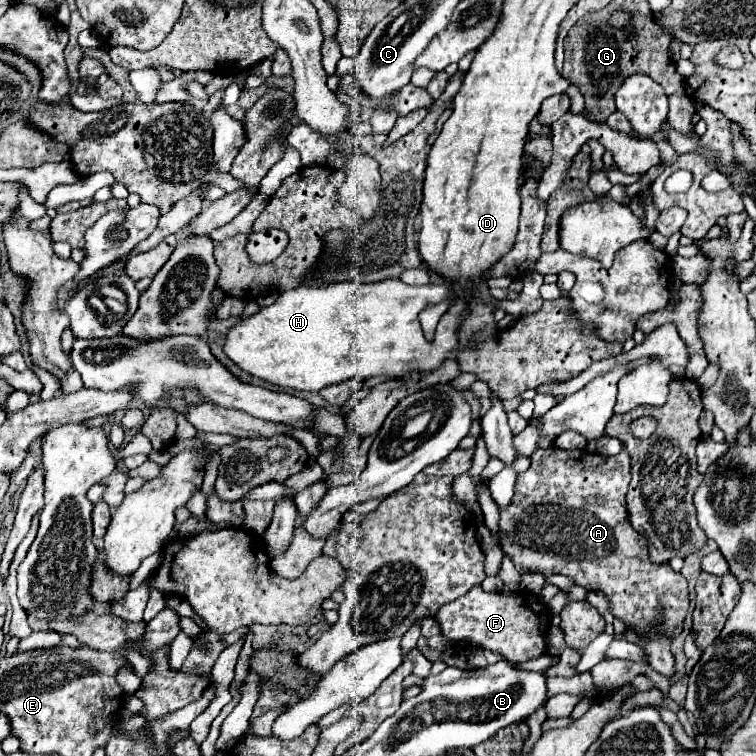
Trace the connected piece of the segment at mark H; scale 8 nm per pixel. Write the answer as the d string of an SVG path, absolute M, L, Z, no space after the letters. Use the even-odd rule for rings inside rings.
M382 280L374 284L360 282L340 282L320 288L298 286L294 290L282 292L274 304L260 308L256 314L244 318L226 332L224 354L236 362L236 366L254 378L268 384L304 392L318 392L330 384L344 382L348 378L402 378L406 374L424 372L438 368L444 360L458 348L458 322L464 314L464 302L454 300L452 308L442 316L435 340L429 342L418 322L418 314L426 304L442 302L450 296L444 284L408 286L402 280Z

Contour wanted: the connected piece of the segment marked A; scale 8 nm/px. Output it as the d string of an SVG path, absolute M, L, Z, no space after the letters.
M550 446L546 450L536 450L532 456L532 464L526 472L522 472L518 476L518 484L516 484L516 494L514 494L514 504L510 504L510 508L506 512L500 512L500 532L504 536L504 552L512 558L512 562L516 564L516 568L526 574L526 572L542 572L546 576L550 574L564 574L570 576L574 580L574 584L586 588L586 590L600 590L608 596L610 602L610 610L614 612L616 618L620 618L624 624L634 626L636 634L642 636L642 632L646 632L646 628L650 628L650 620L654 620L654 612L658 612L658 608L662 608L666 612L666 636L676 638L682 632L682 622L688 610L688 582L682 574L674 572L670 568L670 564L654 564L648 558L648 548L646 548L646 540L630 526L628 520L628 510L626 510L626 492L628 492L628 482L630 482L630 456L626 450L622 450L616 456L610 458L602 458L596 452L588 452L588 450L562 450L556 446Z

